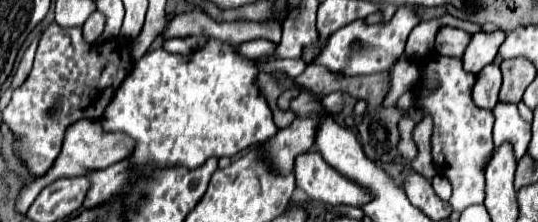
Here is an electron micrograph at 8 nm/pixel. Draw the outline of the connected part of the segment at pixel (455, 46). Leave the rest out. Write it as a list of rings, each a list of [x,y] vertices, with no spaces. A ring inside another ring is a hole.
[[[443,26],[443,28],[437,32],[435,52],[445,54],[445,56],[461,58],[469,42],[471,42],[471,34],[469,34],[469,32],[461,30],[461,28],[453,28],[453,26]]]

